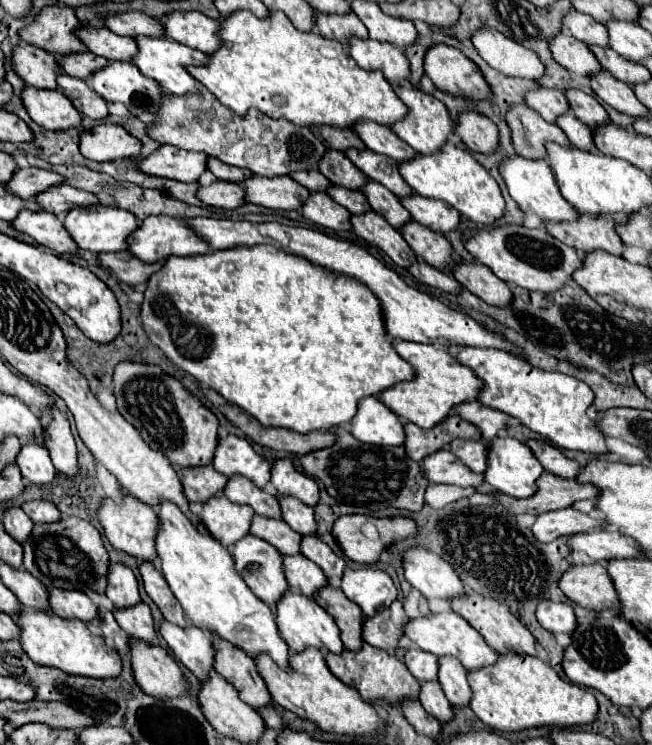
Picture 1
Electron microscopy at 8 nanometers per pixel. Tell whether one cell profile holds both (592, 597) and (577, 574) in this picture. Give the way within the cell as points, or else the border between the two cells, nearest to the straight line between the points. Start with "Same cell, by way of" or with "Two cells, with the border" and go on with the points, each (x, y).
Same cell, by way of (592, 581)

